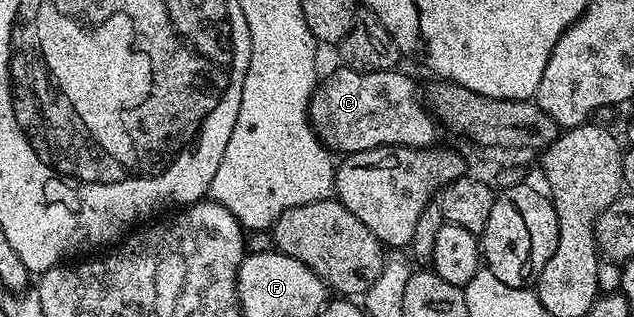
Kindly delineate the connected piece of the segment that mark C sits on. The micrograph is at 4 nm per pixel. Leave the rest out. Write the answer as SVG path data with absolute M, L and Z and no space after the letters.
M338 68L338 71L335 74L330 74L326 79L319 81L317 83L314 94L310 97L310 125L314 127L315 134L318 135L319 138L322 139L323 143L331 151L339 152L338 150L342 150L341 153L343 155L355 154L356 152L364 152L365 150L371 150L372 148L376 148L377 146L412 146L415 148L430 148L435 145L434 142L438 138L438 130L440 131L439 123L436 121L433 114L430 113L423 95L420 93L420 86L418 90L418 86L413 82L412 79L409 78L406 74L401 74L401 69L395 68L393 70L381 70L380 72L364 72L361 74L360 72L356 72L355 70L351 70L349 68Z

